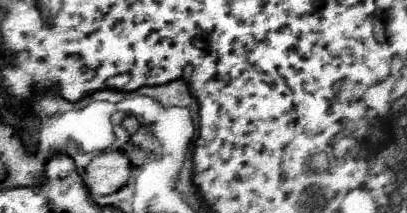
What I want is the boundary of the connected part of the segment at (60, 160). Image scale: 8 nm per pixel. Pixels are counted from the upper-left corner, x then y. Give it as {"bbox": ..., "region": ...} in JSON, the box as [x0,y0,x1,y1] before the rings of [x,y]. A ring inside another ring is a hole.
{"bbox":[45,152,79,180],"region":[[[61,152],[53,154],[45,166],[47,166],[47,172],[51,172],[51,176],[59,176],[61,180],[71,180],[71,176],[79,176],[75,170],[73,158]]]}

